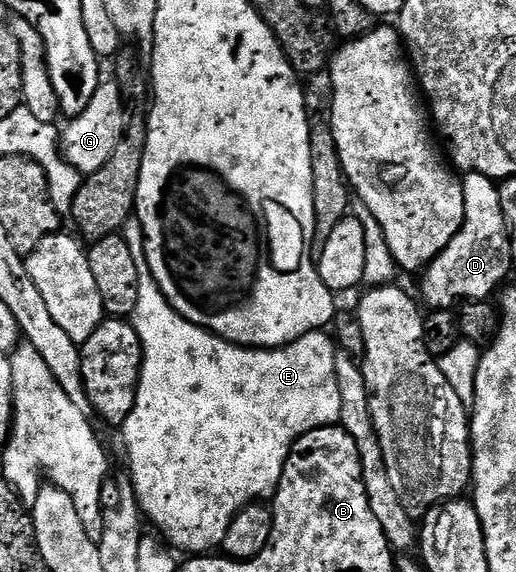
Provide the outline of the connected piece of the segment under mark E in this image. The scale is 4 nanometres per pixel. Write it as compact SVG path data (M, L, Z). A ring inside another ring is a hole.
M141 295L131 323L138 331L138 339L144 348L144 362L140 368L140 382L136 388L134 411L130 411L126 423L122 426L122 433L132 437L133 443L136 444L136 470L131 470L130 476L132 486L136 488L136 497L140 500L140 512L149 522L152 520L164 532L163 540L173 550L181 549L184 555L211 554L223 546L226 531L230 531L230 523L246 506L263 502L275 494L277 487L280 486L288 452L292 450L294 442L310 431L339 422L342 398L338 396L336 382L337 346L327 332L321 331L302 335L302 339L283 345L281 349L248 349L245 345L224 341L221 337L213 335L209 329L190 323L182 315L178 315L178 311L174 311L174 307L165 297L159 295L153 297Z

